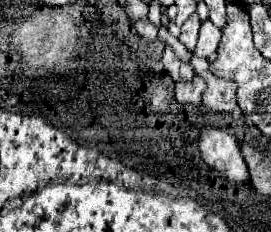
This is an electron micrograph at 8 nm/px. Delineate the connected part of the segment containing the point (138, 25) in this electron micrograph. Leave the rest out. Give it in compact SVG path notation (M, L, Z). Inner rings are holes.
M141 18L141 20L133 20L135 30L139 32L139 36L143 36L145 40L155 40L157 38L157 28L149 22L149 18Z

